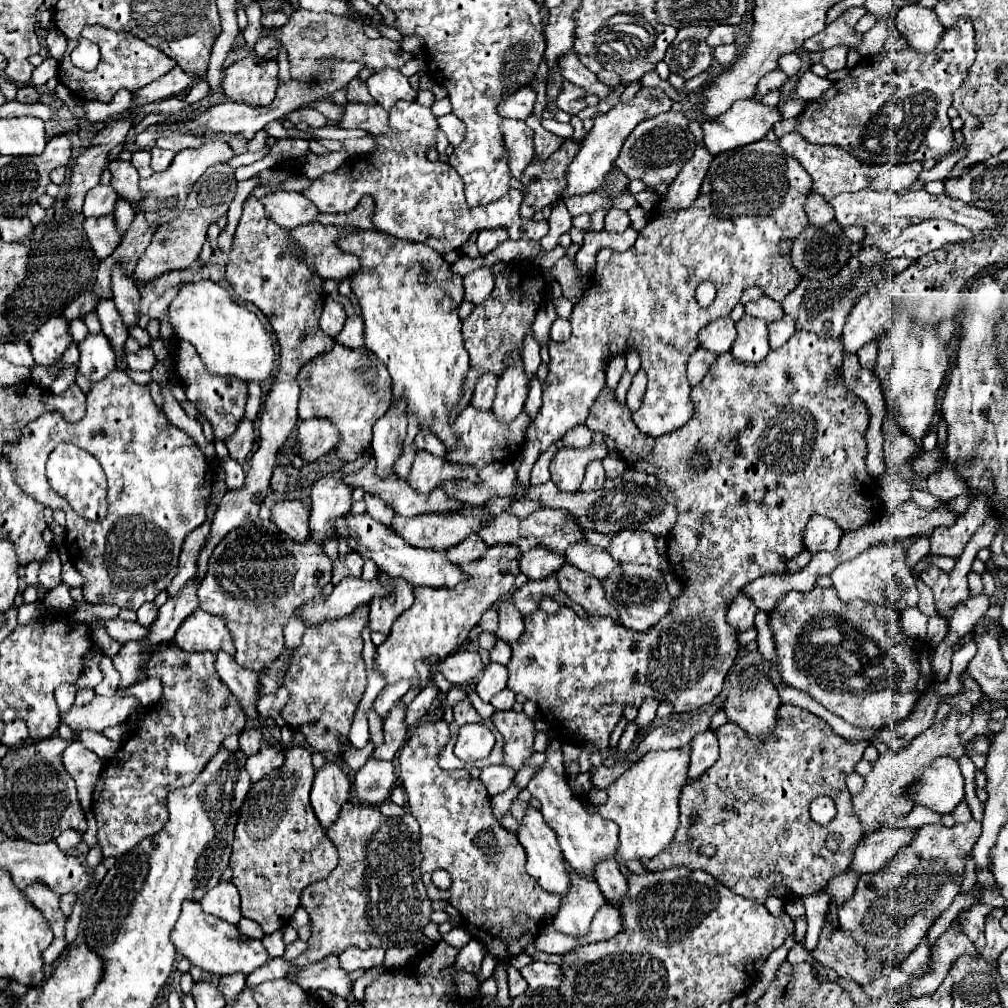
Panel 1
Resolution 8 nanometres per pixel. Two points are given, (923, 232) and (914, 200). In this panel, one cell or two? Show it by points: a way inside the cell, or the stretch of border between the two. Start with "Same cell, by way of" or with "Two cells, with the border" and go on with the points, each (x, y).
Two cells, with the border (918, 221), (926, 219), (947, 219), (949, 220), (949, 222), (959, 223), (961, 226), (968, 228), (970, 231), (975, 231), (977, 234), (979, 234)

